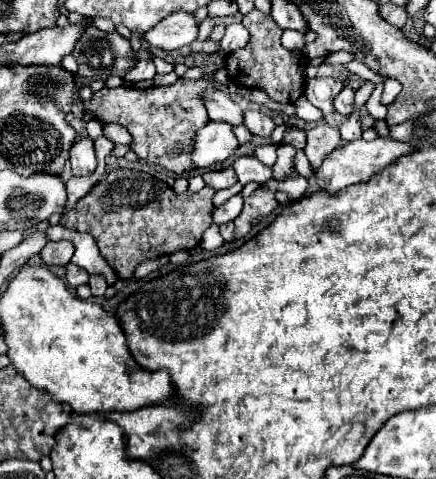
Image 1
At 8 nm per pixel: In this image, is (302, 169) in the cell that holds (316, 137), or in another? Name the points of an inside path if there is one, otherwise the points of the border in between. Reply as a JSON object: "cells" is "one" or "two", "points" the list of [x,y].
{"cells":"two","points":[[304,149],[305,154],[307,155],[307,158],[309,159],[309,162],[311,163],[311,166],[314,169]]}

